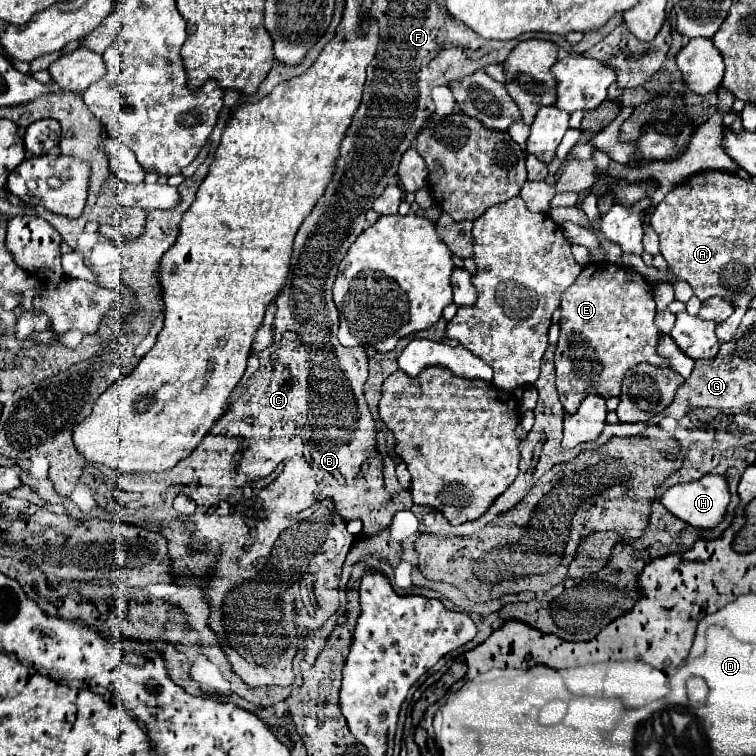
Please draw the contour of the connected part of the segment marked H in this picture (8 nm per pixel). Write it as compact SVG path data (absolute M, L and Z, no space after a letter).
M707 473L697 481L691 483L677 483L671 489L667 489L661 497L661 505L673 513L675 517L683 519L685 523L689 523L691 527L703 527L703 529L711 529L717 523L721 523L725 509L729 505L729 489L725 483L723 475L717 473Z

